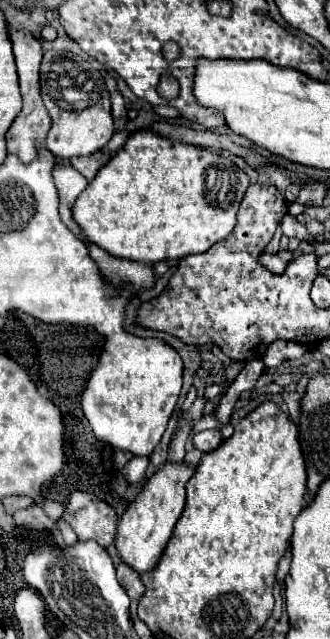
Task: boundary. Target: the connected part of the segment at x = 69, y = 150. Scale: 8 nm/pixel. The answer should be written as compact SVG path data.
M42 80L42 100L50 116L52 116L52 128L46 138L46 148L60 158L72 158L72 156L92 156L94 152L102 150L108 140L114 134L114 120L112 120L110 94L104 90L100 100L94 106L88 106L84 110L62 110L54 102L54 86L48 86L50 82Z

